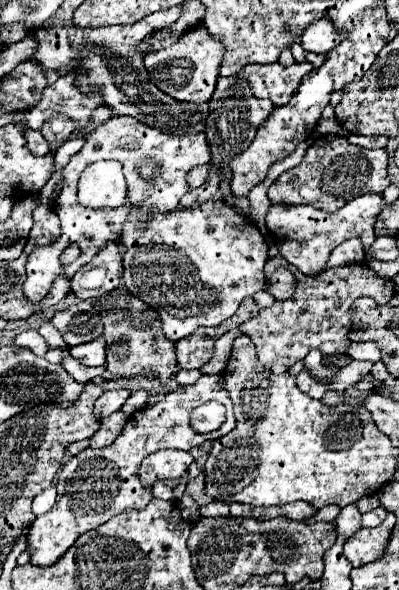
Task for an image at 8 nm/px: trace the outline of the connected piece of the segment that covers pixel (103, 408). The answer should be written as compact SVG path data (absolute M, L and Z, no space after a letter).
M109 390L109 392L103 392L103 396L95 402L95 420L103 422L107 416L111 416L117 410L121 410L121 406L125 404L125 400L129 396L131 396L129 390Z

